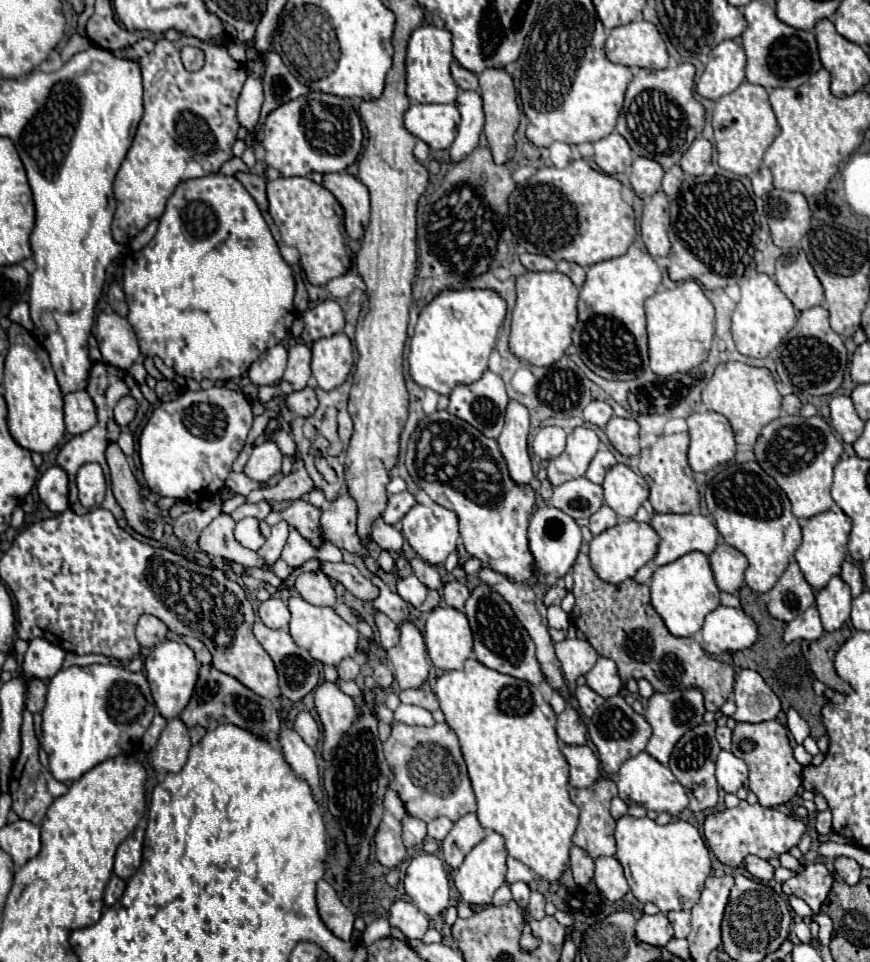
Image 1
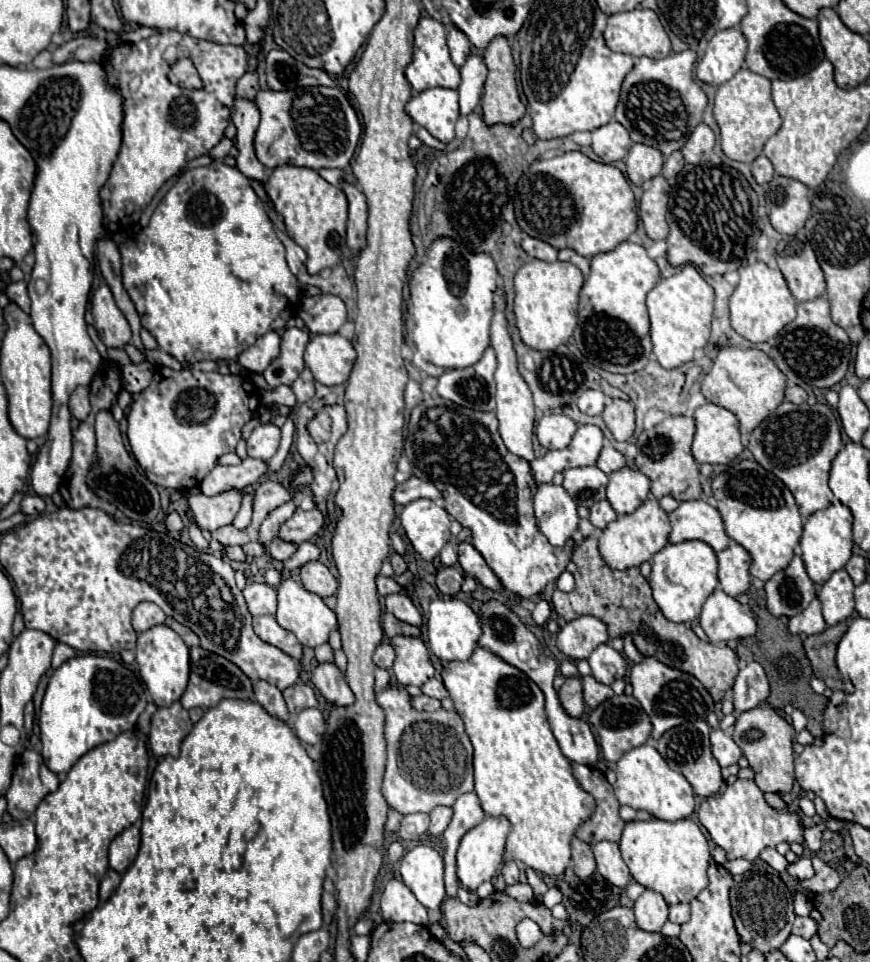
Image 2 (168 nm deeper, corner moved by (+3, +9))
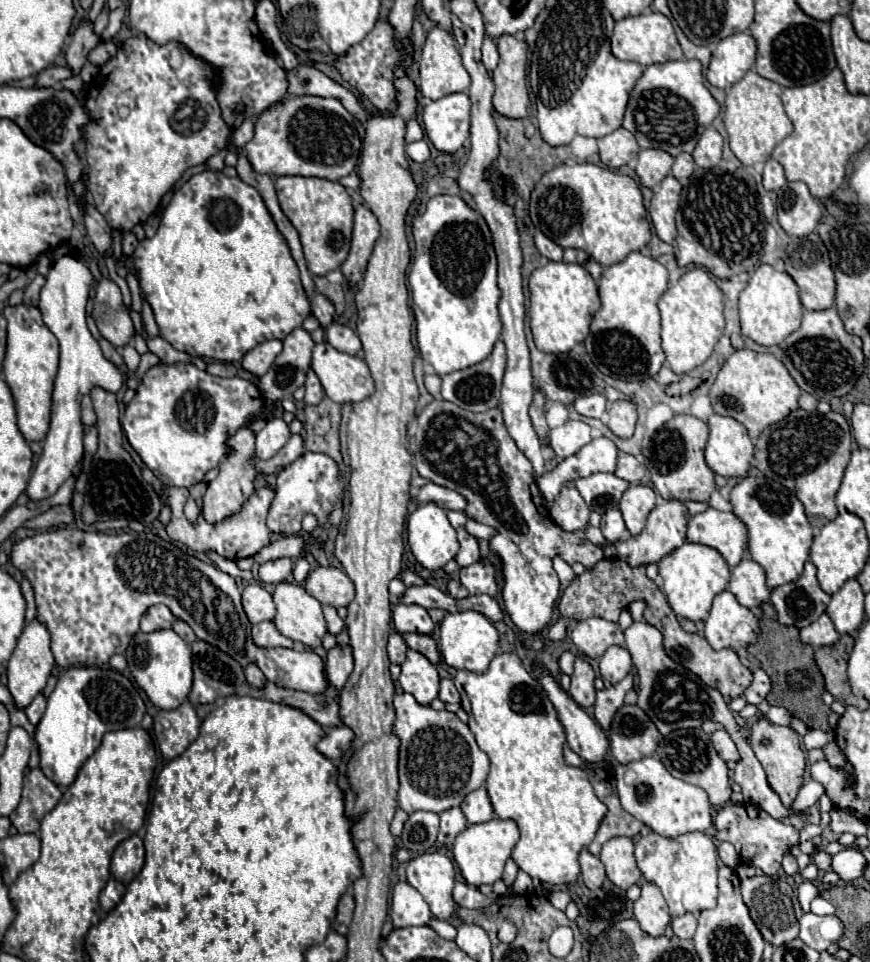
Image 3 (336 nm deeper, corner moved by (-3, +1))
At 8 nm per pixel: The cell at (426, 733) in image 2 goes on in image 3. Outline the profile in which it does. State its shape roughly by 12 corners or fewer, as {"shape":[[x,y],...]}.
{"shape":[[395,696],[399,808],[443,812],[489,758],[453,712]]}

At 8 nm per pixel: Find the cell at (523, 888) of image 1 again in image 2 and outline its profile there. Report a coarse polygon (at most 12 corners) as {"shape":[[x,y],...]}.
{"shape":[[515,860],[505,862],[501,872],[509,886],[519,882]]}

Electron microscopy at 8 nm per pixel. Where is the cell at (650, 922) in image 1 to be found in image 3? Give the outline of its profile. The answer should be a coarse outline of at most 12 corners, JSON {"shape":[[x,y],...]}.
{"shape":[[641,884],[635,920],[649,936],[663,936],[671,920],[663,894]]}

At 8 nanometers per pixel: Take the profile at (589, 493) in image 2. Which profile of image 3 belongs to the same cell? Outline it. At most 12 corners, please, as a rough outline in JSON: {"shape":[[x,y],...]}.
{"shape":[[593,474],[575,484],[589,510],[617,508],[629,482]]}

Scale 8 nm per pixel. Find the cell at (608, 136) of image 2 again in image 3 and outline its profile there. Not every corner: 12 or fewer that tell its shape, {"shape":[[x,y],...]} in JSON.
{"shape":[[625,128],[597,140],[601,162],[619,168],[639,154]]}

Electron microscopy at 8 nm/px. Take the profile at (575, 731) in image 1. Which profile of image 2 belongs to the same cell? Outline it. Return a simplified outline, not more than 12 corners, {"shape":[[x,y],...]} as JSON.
{"shape":[[567,678],[559,702],[571,718],[585,710],[581,682]]}

